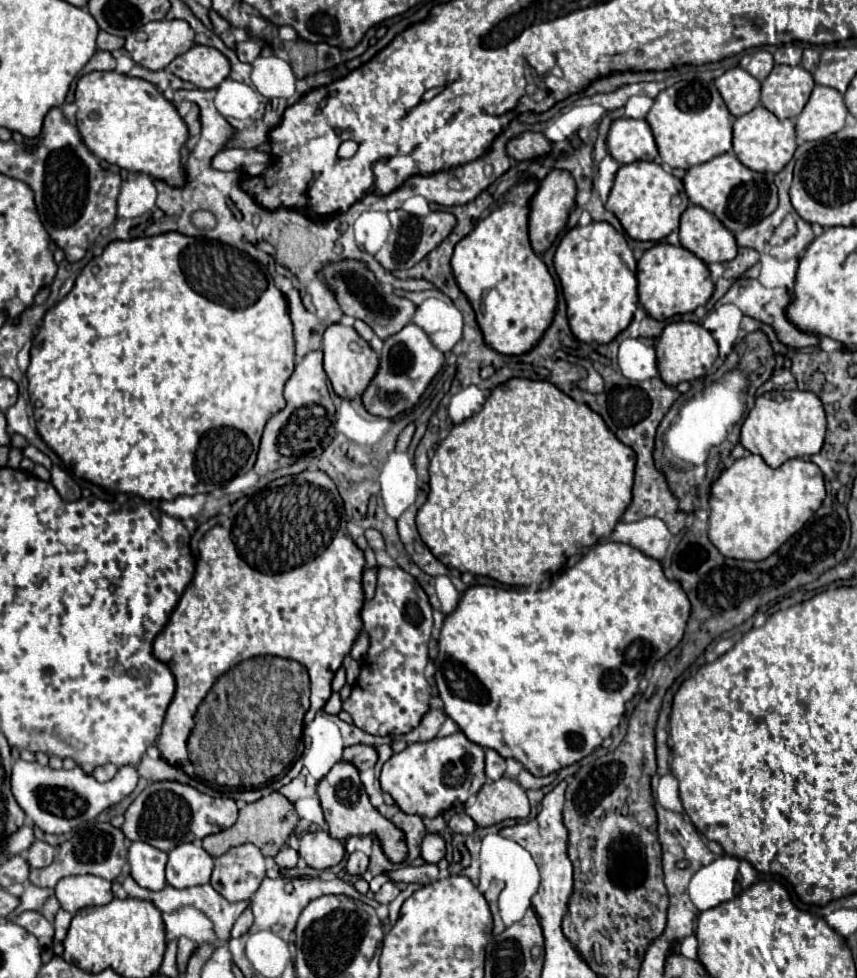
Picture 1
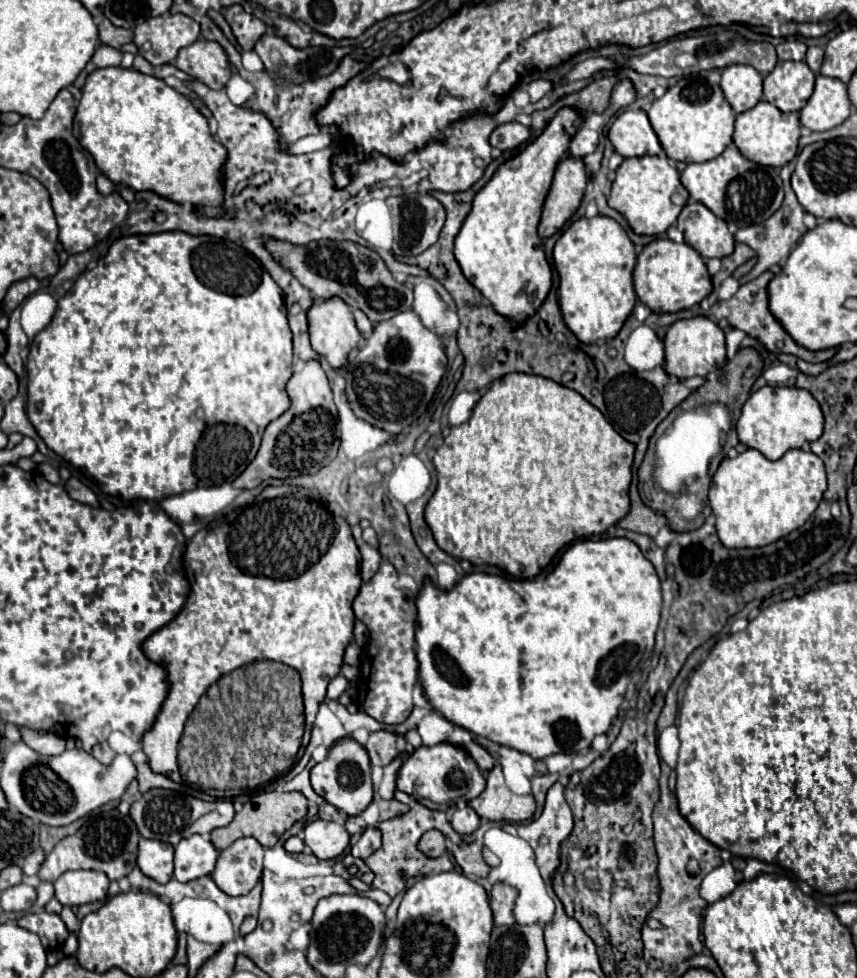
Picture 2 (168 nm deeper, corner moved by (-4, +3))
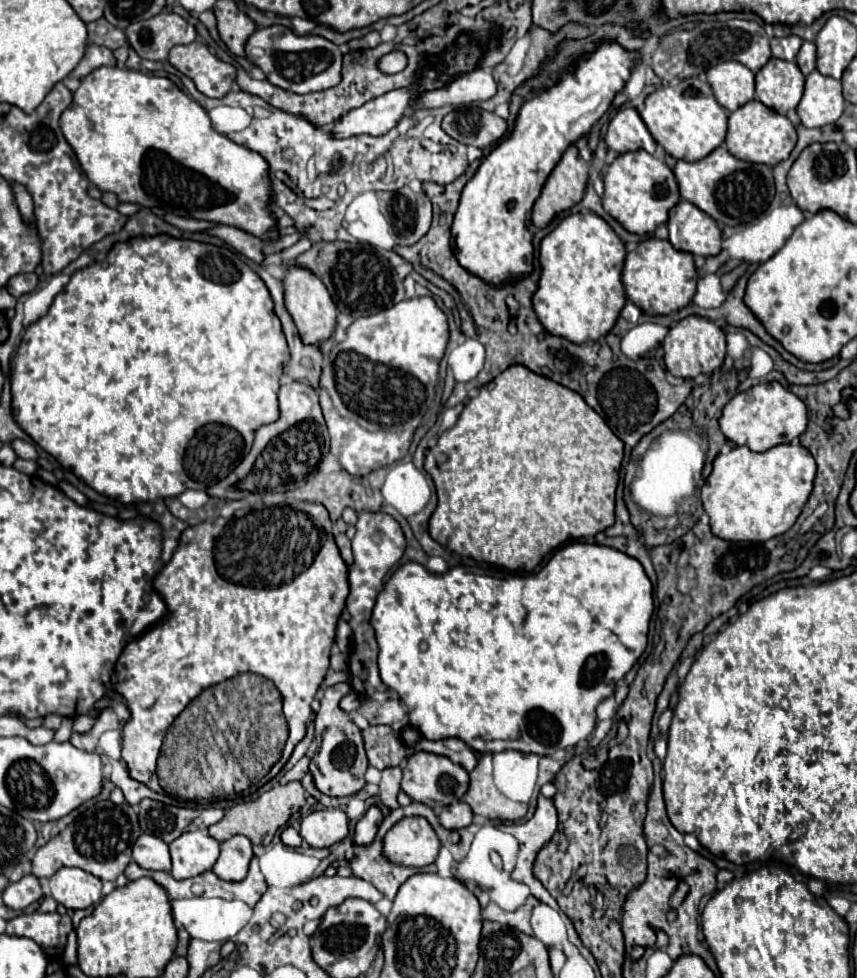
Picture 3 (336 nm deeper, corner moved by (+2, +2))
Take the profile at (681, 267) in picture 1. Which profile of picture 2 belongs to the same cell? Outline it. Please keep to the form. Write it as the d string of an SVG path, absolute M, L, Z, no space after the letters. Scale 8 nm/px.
M656 238L646 244L634 268L634 288L642 304L656 314L678 312L700 304L712 292L712 278L706 270L704 258L688 244L676 244L668 238Z

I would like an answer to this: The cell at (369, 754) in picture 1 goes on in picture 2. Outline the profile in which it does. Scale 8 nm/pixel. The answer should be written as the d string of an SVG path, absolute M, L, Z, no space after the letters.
M380 730L380 732L370 734L370 738L366 742L366 750L370 754L372 764L386 766L386 764L390 764L390 760L394 756L400 754L400 750L404 752L404 742L396 734L392 734L388 730Z

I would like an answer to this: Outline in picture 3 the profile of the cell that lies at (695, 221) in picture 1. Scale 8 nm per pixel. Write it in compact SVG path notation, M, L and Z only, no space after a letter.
M680 201L670 209L668 229L670 243L678 251L710 257L722 249L722 233L716 221L688 201Z

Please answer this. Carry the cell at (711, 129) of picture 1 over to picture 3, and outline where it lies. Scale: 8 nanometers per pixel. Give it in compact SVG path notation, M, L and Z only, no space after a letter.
M698 77L682 79L678 85L660 87L646 97L644 111L640 113L648 131L654 135L656 143L666 149L676 159L698 161L722 145L726 137L728 115L724 107L718 105L714 93L706 81Z

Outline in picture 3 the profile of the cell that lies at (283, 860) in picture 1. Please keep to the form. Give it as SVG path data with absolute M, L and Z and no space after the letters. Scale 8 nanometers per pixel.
M286 827L280 837L282 837L282 843L288 847L300 847L300 843L302 843L302 837L294 827Z

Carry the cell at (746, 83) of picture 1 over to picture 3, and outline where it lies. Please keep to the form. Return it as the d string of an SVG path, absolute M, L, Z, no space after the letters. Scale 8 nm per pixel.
M738 61L718 63L706 71L706 77L716 101L730 113L754 99L754 73Z

